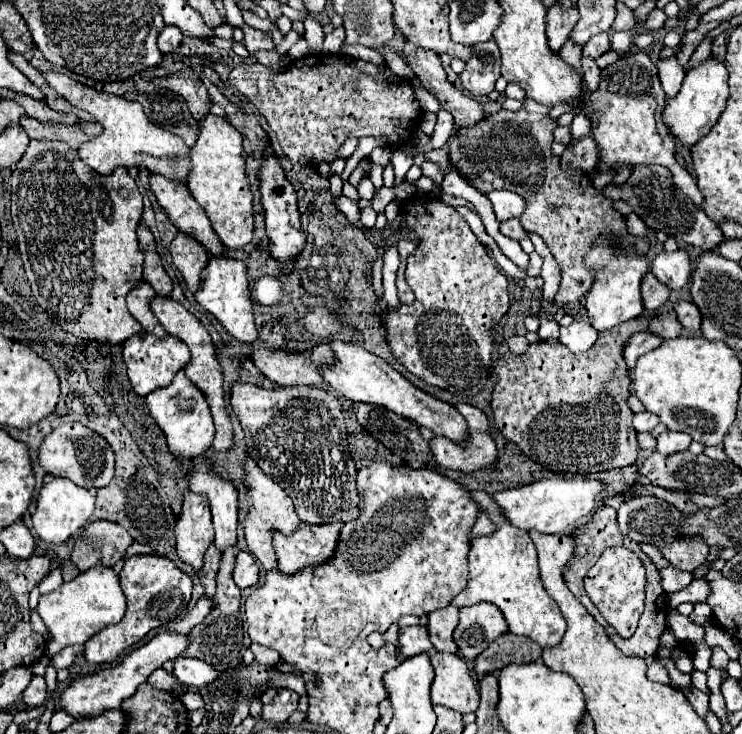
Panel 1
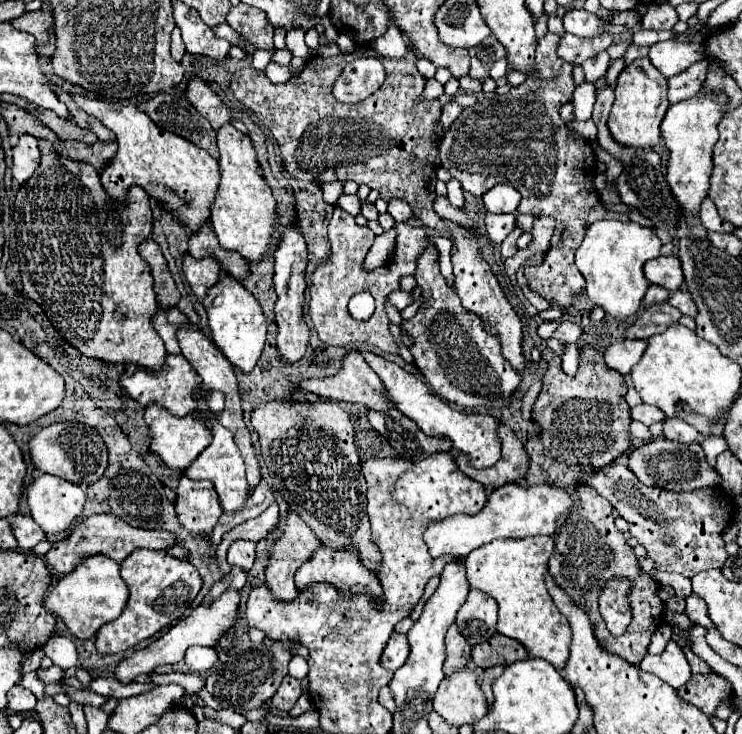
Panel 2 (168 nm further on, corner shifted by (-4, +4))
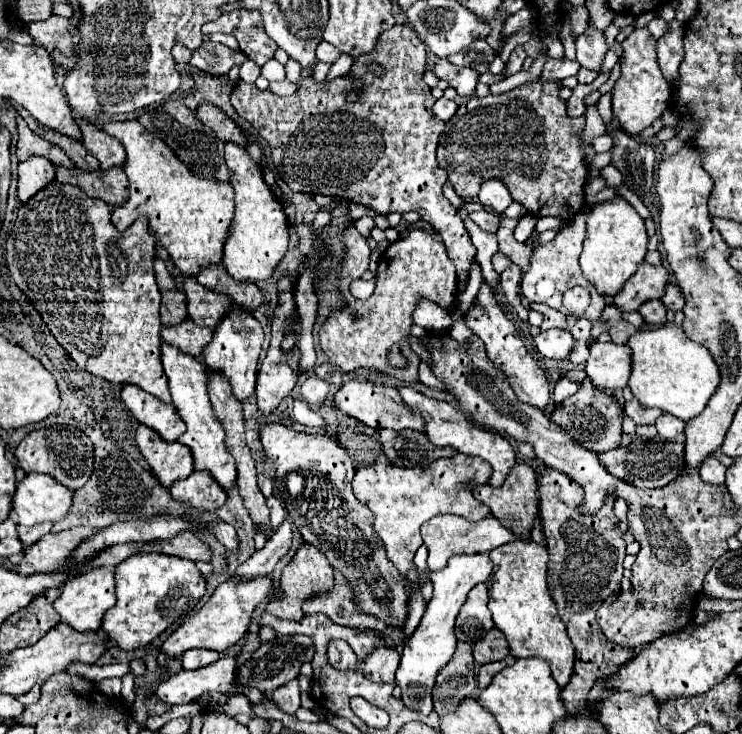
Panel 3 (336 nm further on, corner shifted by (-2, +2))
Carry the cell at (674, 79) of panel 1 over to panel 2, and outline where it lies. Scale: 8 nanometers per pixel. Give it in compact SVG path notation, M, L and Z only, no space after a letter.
M667 40L649 48L649 60L665 76L675 76L689 68L695 60L705 60L705 50L701 44Z

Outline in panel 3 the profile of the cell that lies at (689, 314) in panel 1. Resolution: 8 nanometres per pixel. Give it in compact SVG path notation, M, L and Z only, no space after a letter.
M669 284L669 286L665 288L665 296L663 296L661 300L663 300L663 304L665 304L667 308L671 308L673 312L679 312L679 310L685 308L685 298L683 298L681 290L679 290L675 284Z

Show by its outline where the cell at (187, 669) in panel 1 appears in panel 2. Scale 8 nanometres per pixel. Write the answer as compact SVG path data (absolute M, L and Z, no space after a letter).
M191 646L185 654L185 664L191 672L205 672L217 662L217 650L207 646Z

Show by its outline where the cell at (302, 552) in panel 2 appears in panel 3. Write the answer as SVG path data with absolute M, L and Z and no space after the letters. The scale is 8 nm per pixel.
M301 542L293 560L283 568L283 574L281 574L281 580L279 580L279 590L283 592L283 598L273 598L267 604L267 612L277 616L277 618L301 620L305 616L303 610L301 610L301 602L311 594L317 594L321 590L329 590L329 586L333 586L331 564L327 562L327 558L323 556L323 552L317 546L311 546L309 542Z

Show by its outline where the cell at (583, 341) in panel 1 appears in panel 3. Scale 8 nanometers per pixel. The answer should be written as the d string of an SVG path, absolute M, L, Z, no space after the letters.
M561 328L545 330L535 338L535 346L545 358L565 358L573 348L573 336Z

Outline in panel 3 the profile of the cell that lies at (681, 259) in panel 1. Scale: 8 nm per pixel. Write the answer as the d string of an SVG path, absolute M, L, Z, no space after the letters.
M643 262L639 270L633 274L633 278L629 278L629 282L625 284L625 290L617 294L615 304L619 306L619 310L625 312L637 310L649 298L661 298L669 282L671 282L671 274L665 264L653 266L649 262Z

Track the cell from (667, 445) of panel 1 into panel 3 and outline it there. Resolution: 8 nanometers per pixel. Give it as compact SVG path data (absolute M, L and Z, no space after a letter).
M671 414L659 416L657 422L655 422L655 426L657 426L657 432L659 432L659 436L663 440L679 440L685 434L683 432L685 430L685 422L679 420L679 418L675 418L675 416L671 416Z

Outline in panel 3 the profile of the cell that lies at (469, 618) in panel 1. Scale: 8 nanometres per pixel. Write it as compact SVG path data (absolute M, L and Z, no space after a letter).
M477 584L467 596L457 622L455 622L455 636L457 640L475 644L479 642L489 630L493 628L493 620L487 608L487 586Z

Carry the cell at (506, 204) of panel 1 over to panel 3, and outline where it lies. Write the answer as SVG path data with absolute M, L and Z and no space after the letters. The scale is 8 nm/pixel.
M489 180L489 182L483 182L483 186L481 186L479 202L481 202L483 206L489 206L489 208L493 208L495 212L503 214L505 208L507 208L513 200L511 200L511 194L509 194L509 190L503 186L501 180Z

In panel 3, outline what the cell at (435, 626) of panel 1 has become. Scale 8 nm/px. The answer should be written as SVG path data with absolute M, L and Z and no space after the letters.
M457 642L457 650L449 664L437 676L437 684L433 688L433 704L435 712L443 714L445 710L453 710L461 698L473 696L477 688L475 682L475 662L471 656L471 644Z

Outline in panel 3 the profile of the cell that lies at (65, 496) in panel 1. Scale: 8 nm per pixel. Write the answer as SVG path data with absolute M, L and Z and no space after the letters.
M37 472L27 474L27 478L17 484L17 492L13 498L17 524L23 526L33 526L37 522L59 522L65 518L65 514L69 514L71 506L73 506L73 492L63 484L57 484L51 476L37 474Z

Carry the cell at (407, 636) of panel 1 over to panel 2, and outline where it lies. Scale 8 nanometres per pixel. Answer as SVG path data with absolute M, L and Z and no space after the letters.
M393 634L383 650L383 656L381 656L381 664L383 668L395 672L409 656L409 642L407 642L407 636L403 634Z

